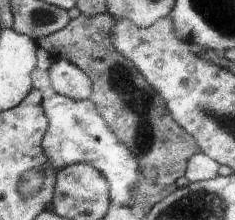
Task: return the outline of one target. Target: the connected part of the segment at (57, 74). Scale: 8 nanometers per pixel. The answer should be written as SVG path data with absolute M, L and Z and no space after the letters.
M58 59L49 68L52 88L69 99L81 101L91 95L91 80L68 59Z

